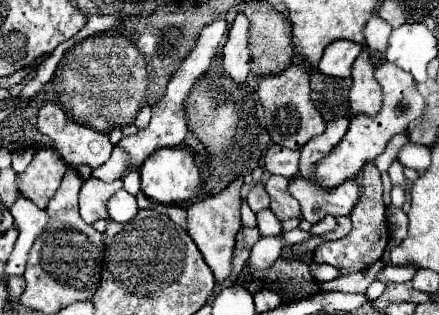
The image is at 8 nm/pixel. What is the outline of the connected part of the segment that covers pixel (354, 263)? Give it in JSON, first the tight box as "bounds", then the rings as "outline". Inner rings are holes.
{"bounds":[315,163,389,271],"outline":[[[369,163],[363,167],[363,171],[357,175],[357,179],[361,181],[363,187],[363,197],[359,199],[359,203],[355,205],[355,209],[351,211],[351,221],[353,221],[353,229],[349,231],[347,237],[337,239],[333,243],[323,243],[321,247],[315,249],[315,259],[341,267],[345,271],[361,271],[361,269],[369,269],[375,261],[379,261],[385,253],[387,241],[389,241],[389,229],[387,229],[387,221],[385,221],[385,203],[383,203],[383,187],[381,187],[381,173],[377,171],[375,163]]]}

